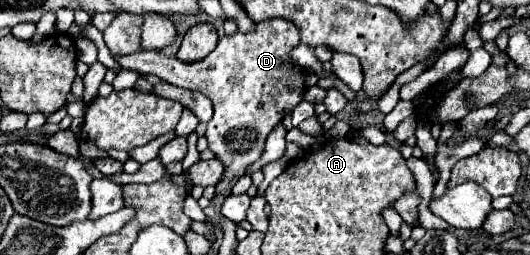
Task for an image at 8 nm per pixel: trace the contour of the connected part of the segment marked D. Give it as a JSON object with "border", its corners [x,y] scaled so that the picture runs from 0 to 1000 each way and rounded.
{"border":[[[515,71],[485,86],[466,133],[443,125],[421,141],[409,188],[372,243],[342,243],[330,220],[304,204],[240,212],[217,227],[225,267],[255,275],[262,290],[292,290],[296,306],[387,369],[402,400],[402,463],[391,478],[394,580],[425,643],[425,698],[409,722],[409,761],[436,753],[447,698],[455,698],[470,643],[492,604],[504,533],[534,478],[534,463],[572,392],[575,275],[549,227],[549,196],[564,173],[564,118],[549,78]]]}

